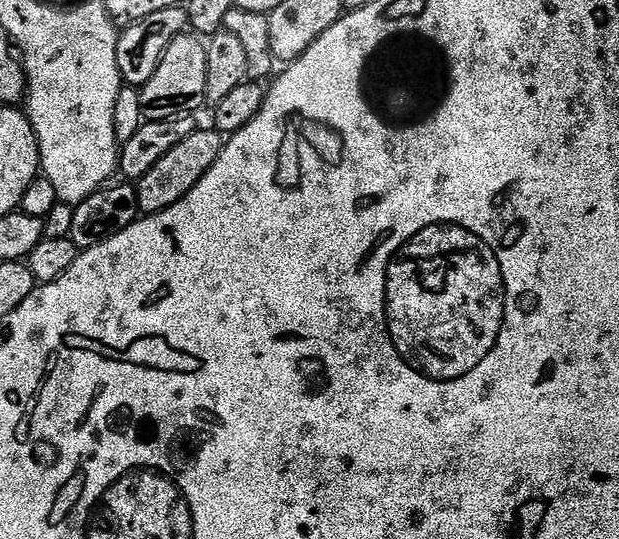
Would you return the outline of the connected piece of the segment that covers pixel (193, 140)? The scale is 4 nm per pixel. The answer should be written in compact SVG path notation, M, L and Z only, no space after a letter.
M213 127L195 128L194 133L188 135L188 139L176 143L176 147L172 147L172 151L168 151L168 155L164 155L164 159L156 162L156 167L152 167L152 171L148 171L148 175L137 178L139 210L143 214L149 215L180 203L180 199L184 199L184 195L188 195L188 191L192 191L192 187L196 187L196 183L200 183L200 179L204 179L204 175L208 175L212 163L216 163L216 159L220 159L223 144L223 134L219 133L217 129Z

